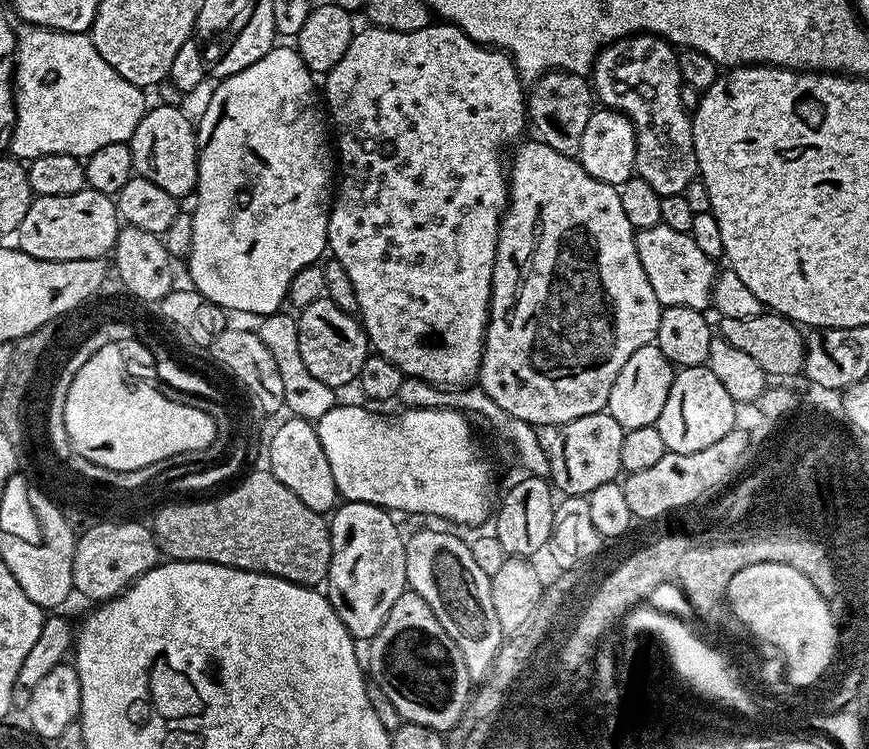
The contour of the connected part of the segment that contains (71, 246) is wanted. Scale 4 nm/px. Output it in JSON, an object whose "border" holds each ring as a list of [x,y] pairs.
{"border":[[[87,187],[78,194],[36,196],[15,239],[21,252],[39,260],[99,260],[115,249],[121,227],[115,199]]]}

